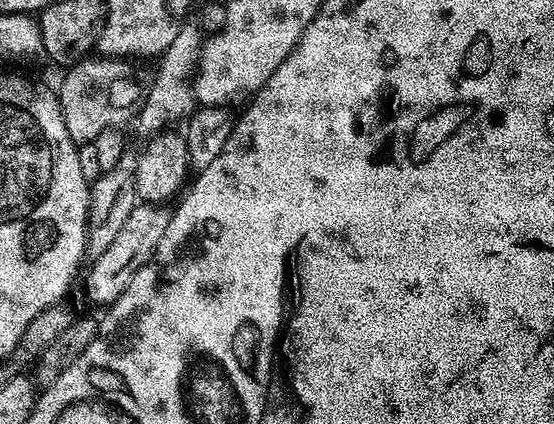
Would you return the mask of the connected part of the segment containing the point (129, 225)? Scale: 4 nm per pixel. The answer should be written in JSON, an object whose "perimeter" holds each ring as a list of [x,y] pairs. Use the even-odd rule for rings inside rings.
{"perimeter":[[[138,204],[127,220],[123,223],[123,228],[116,233],[115,240],[107,244],[107,248],[96,255],[93,267],[89,270],[89,275],[85,278],[85,298],[89,302],[94,302],[100,308],[108,307],[131,284],[135,272],[143,268],[146,262],[150,261],[159,244],[163,240],[163,232],[167,232],[170,211],[161,204]]]}

